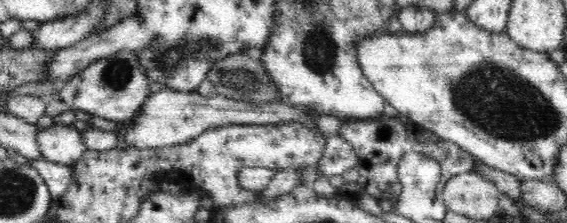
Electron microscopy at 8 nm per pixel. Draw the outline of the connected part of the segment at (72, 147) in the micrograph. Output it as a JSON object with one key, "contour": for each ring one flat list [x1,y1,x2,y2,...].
{"contour":[[55,123,45,129,38,128,36,140,42,158,56,163,74,164,87,150,83,132,66,124]]}

